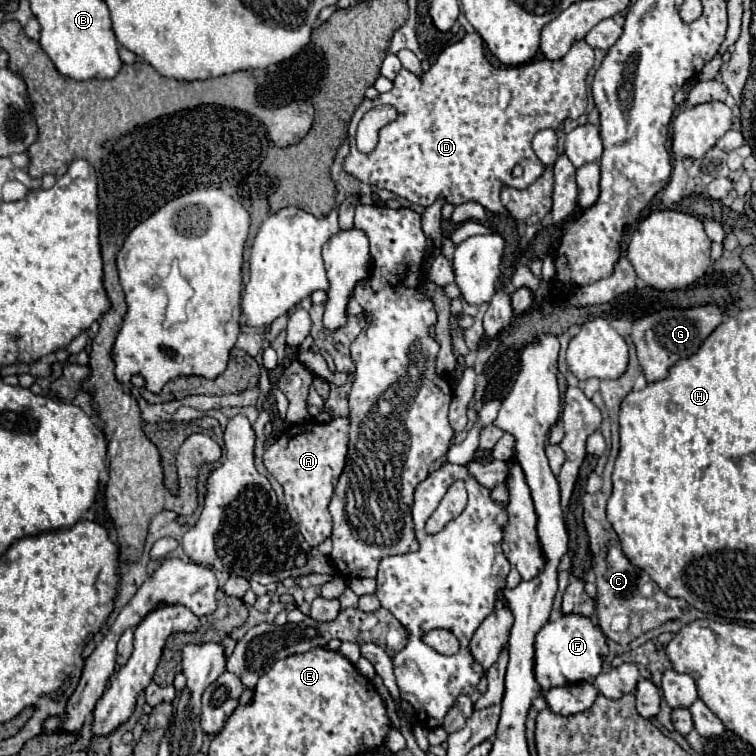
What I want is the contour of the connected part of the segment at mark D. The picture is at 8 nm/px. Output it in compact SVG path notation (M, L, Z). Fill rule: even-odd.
M477 32L465 34L463 40L459 40L459 42L455 42L455 44L450 44L441 52L439 58L437 58L437 62L435 62L427 72L423 72L423 74L411 74L409 70L403 68L403 70L397 74L397 78L393 80L393 90L391 90L391 92L385 92L385 94L381 94L381 96L375 98L375 100L365 98L365 100L361 102L361 106L355 110L355 114L353 114L351 122L349 122L349 144L351 144L351 152L349 152L349 156L345 158L343 168L345 168L347 174L355 176L357 180L361 180L361 182L365 182L365 184L369 184L369 186L385 188L385 190L393 192L395 196L409 200L409 202L415 204L415 206L427 208L427 206L431 206L431 202L437 202L439 198L443 198L445 202L449 202L449 204L453 204L453 206L459 206L459 204L465 204L465 202L479 202L487 212L499 214L499 216L507 216L507 210L505 210L505 206L501 204L501 190L503 190L503 186L509 186L509 188L527 188L527 186L531 186L531 184L543 174L543 170L545 170L545 166L541 164L541 160L537 158L537 154L531 150L531 140L533 140L533 136L535 136L539 130L545 130L545 128L557 130L559 124L563 124L563 120L567 120L567 118L577 120L581 114L585 114L585 110L587 110L587 82L585 82L585 80L587 80L587 72L593 68L593 60L595 60L595 58L593 58L593 48L591 48L585 40L579 40L579 42L575 42L575 44L571 46L571 50L569 50L561 60L555 60L555 62L535 60L535 62L527 62L527 64L521 64L521 66L515 66L515 68L495 68L495 66L487 60L487 56L483 54L483 40L481 40L481 36L479 36ZM373 104L393 104L393 106L397 108L399 116L397 116L395 122L391 122L389 126L385 126L385 128L379 132L379 142L377 142L375 150L369 152L369 154L365 154L365 152L359 152L357 146L355 146L355 130L357 130L357 124L359 124L359 120L363 118L363 114L365 114L369 108L373 108ZM515 166L521 166L521 168L523 168L523 174L521 174L519 178L513 176L513 168L515 168Z

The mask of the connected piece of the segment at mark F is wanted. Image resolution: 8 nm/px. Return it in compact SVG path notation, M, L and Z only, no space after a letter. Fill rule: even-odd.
M565 614L557 620L547 622L539 630L535 638L533 674L543 692L555 686L565 686L575 682L593 682L599 676L607 654L609 654L609 648L607 648L605 636L597 628L597 624L593 624L591 618L585 618L579 614Z

